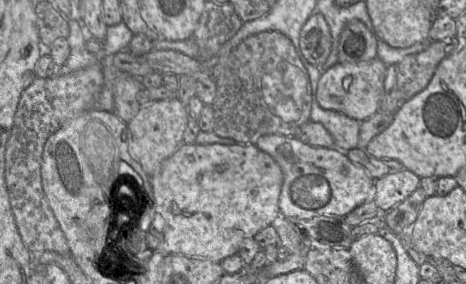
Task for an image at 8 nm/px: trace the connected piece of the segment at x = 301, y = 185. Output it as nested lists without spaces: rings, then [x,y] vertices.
[[[282,134],[263,135],[255,145],[269,154],[283,172],[279,199],[282,218],[310,219],[320,215],[345,217],[363,203],[374,201],[375,180],[362,166],[354,164],[347,152],[338,148],[310,146],[296,136]]]

